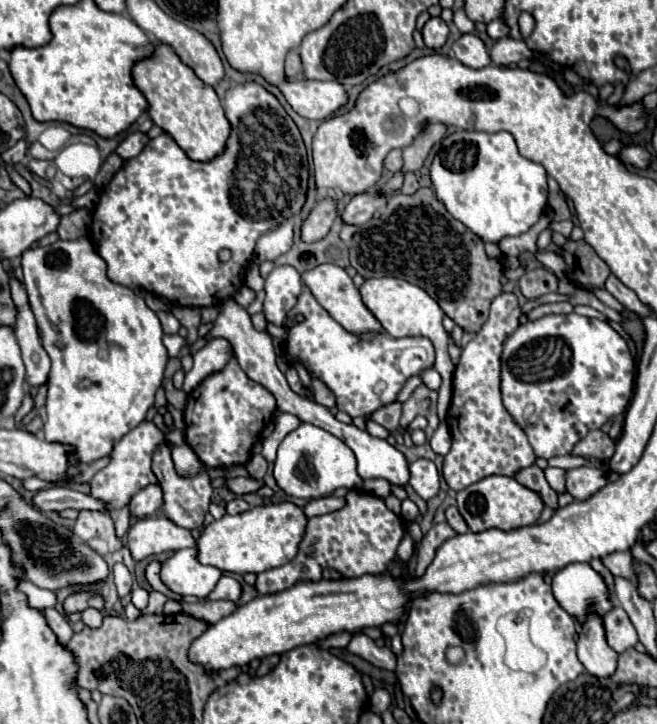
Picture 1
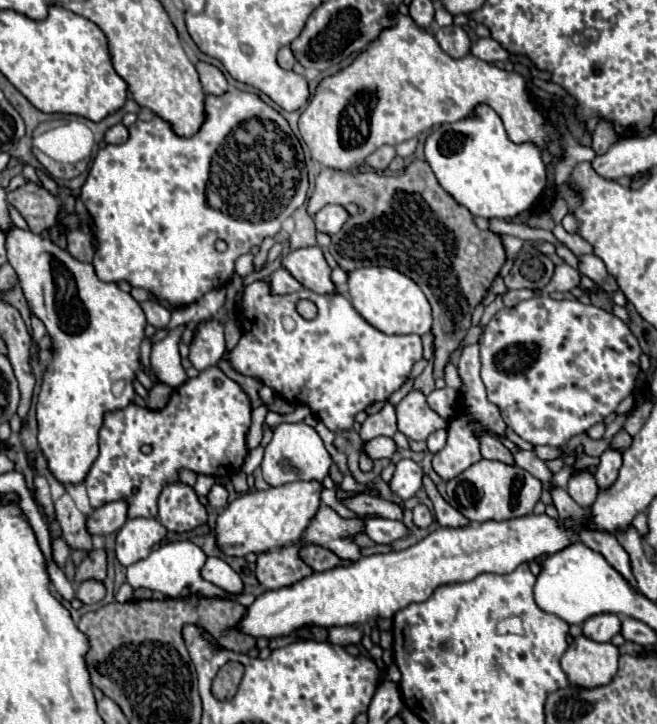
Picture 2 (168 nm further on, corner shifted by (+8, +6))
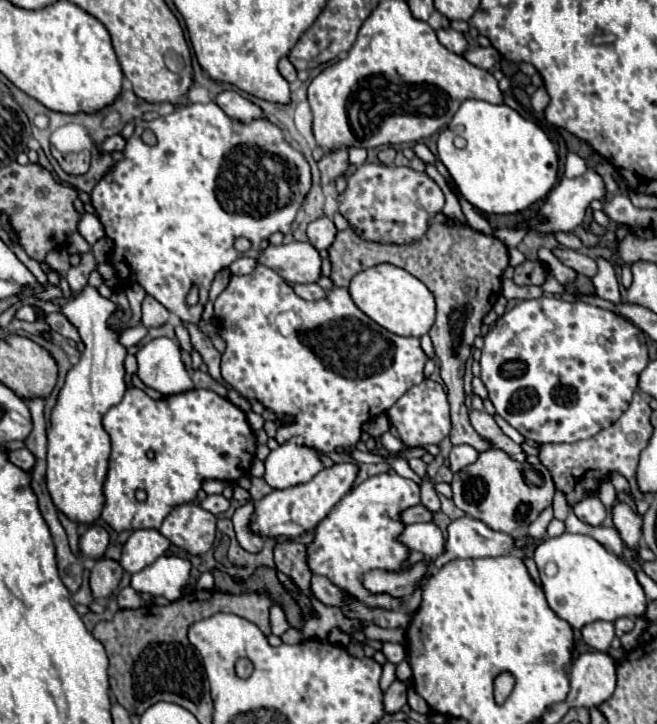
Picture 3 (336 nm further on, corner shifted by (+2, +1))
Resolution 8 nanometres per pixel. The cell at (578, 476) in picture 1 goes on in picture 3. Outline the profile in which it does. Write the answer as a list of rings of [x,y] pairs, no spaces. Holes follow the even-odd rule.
[[[586,495],[582,501],[578,501],[574,505],[572,511],[578,515],[578,519],[582,519],[590,525],[600,525],[608,515],[606,507],[602,505],[602,501],[596,495]]]

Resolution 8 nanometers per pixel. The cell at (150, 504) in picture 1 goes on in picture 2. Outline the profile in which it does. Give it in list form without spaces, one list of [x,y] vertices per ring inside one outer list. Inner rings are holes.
[[[110,502],[102,508],[96,508],[94,514],[88,516],[88,534],[92,536],[108,536],[126,522],[126,502]]]

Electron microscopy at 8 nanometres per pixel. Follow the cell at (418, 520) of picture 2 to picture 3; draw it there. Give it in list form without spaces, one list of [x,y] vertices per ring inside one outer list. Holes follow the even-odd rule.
[[[422,479],[422,505],[432,511],[432,513],[438,513],[440,511],[440,499],[438,499],[438,493],[434,491],[430,479]]]

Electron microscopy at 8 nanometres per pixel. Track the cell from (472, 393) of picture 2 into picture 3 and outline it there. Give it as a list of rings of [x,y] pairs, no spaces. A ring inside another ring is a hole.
[[[456,445],[456,447],[452,447],[448,459],[450,459],[450,471],[458,473],[478,459],[478,451],[470,445]]]

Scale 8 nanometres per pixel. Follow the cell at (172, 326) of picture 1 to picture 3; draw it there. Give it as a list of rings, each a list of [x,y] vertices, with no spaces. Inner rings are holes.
[[[146,295],[144,303],[142,303],[142,325],[146,327],[160,327],[164,323],[168,323],[170,313],[166,311],[166,307],[162,307],[154,297]]]

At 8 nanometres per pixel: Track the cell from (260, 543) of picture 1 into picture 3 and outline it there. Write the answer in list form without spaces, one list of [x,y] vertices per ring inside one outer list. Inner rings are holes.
[[[342,463],[342,465],[332,465],[330,469],[322,469],[314,479],[310,479],[310,483],[302,483],[298,487],[282,491],[274,489],[272,493],[264,495],[260,501],[254,503],[254,513],[248,523],[250,531],[266,539],[276,539],[276,537],[296,539],[302,533],[312,531],[330,513],[330,509],[350,491],[356,473],[358,469],[352,463]]]

